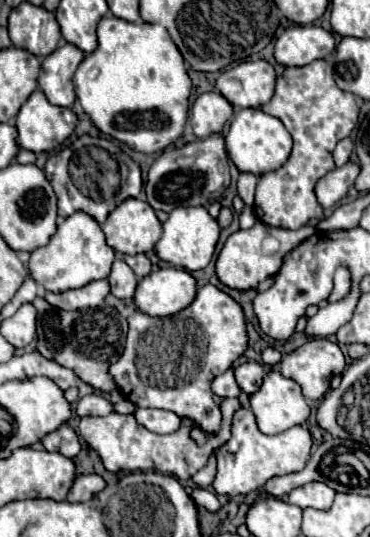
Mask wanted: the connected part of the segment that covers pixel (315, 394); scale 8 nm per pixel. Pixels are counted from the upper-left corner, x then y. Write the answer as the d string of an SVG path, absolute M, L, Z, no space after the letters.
M311 339L297 351L283 355L281 373L297 381L305 399L319 401L331 387L331 379L343 373L345 357L337 343L327 339Z

